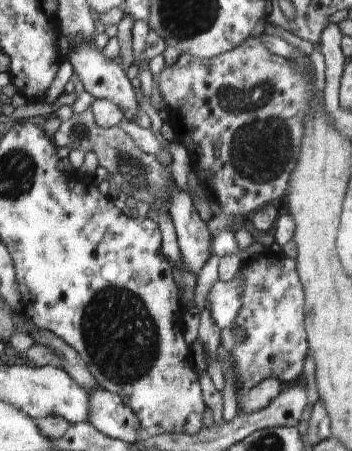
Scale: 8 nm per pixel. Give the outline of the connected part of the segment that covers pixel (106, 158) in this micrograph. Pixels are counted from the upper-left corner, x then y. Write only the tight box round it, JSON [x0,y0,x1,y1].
[53,108,168,202]

